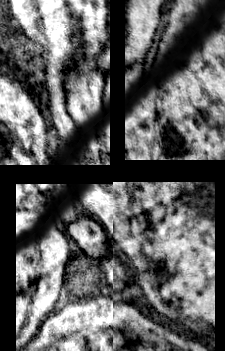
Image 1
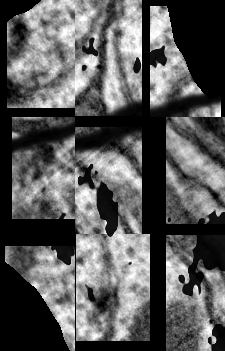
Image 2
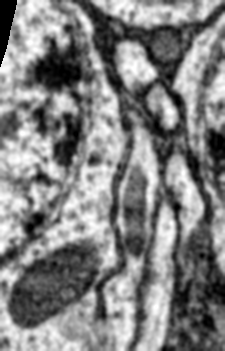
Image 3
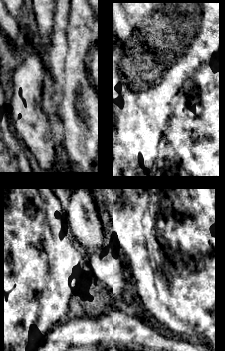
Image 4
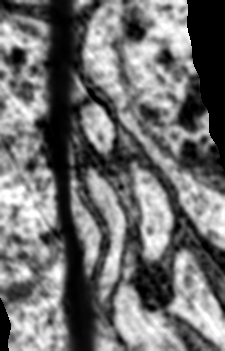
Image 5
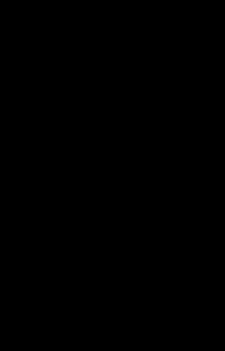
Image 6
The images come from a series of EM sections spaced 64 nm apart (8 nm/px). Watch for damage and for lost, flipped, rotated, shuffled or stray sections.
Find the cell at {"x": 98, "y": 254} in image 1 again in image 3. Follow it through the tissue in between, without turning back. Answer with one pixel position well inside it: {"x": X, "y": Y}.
{"x": 160, "y": 104}

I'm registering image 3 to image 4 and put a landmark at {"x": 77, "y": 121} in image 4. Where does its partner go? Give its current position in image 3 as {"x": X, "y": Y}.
{"x": 141, "y": 206}

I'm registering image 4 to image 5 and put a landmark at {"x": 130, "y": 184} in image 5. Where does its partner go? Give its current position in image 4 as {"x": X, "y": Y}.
{"x": 50, "y": 123}

